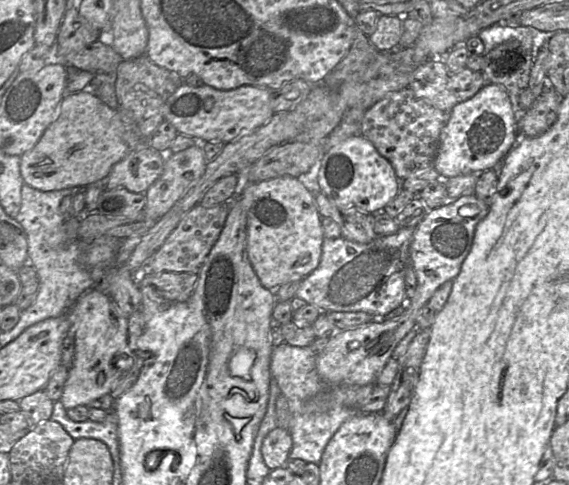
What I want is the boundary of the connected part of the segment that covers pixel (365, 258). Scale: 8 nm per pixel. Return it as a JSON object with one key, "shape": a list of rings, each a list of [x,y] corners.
{"shape":[[[401,227],[396,233],[378,236],[370,243],[358,243],[343,236],[338,238],[325,237],[318,266],[304,278],[295,296],[318,307],[321,312],[363,311],[370,313],[375,318],[384,318],[392,310],[406,302],[405,272],[410,265],[410,247],[414,231],[415,227]]]}

